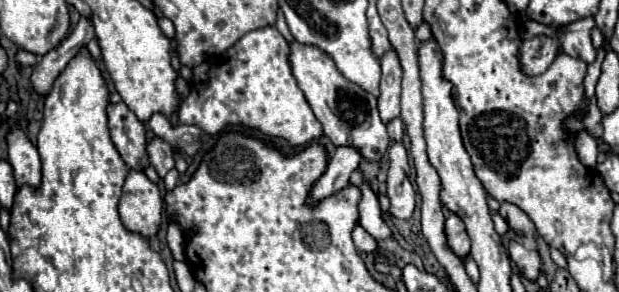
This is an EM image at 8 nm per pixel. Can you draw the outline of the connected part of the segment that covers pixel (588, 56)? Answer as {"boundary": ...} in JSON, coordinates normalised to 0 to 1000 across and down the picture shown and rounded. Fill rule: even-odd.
{"boundary":[[[945,58],[942,72],[929,72],[922,86],[910,92],[910,113],[903,120],[906,175],[932,195],[945,216],[958,216],[964,195],[964,175],[955,147],[955,99],[961,92],[958,58]]]}

